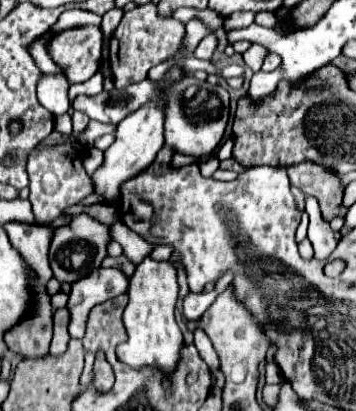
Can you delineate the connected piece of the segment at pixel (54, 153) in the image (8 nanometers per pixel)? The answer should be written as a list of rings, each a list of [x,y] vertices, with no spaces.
[[[74,110],[72,122],[74,122],[74,132],[72,132],[70,144],[62,144],[62,146],[54,146],[54,148],[36,146],[34,154],[28,156],[26,170],[30,176],[30,204],[32,204],[36,224],[42,224],[42,226],[52,224],[68,206],[80,204],[82,198],[92,194],[90,176],[86,174],[86,170],[82,166],[86,152],[84,152],[84,146],[78,142],[78,134],[84,132],[90,118],[84,112]]]

